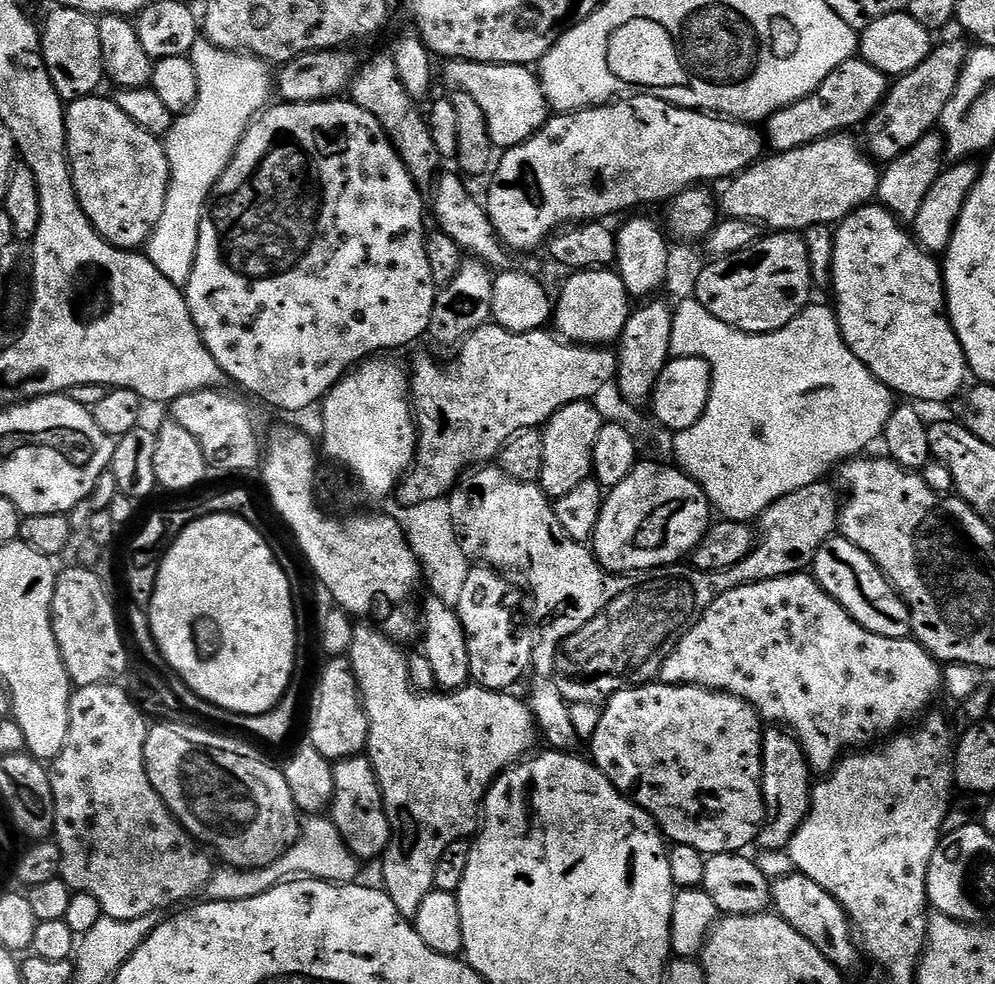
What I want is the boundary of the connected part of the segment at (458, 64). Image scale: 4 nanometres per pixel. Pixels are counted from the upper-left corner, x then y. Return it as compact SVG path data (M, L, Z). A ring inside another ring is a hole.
M449 60L443 66L444 80L449 84L449 89L470 94L470 98L474 98L474 102L482 106L490 138L497 149L507 150L526 142L548 121L548 99L540 88L537 73L525 65L479 64L473 60Z

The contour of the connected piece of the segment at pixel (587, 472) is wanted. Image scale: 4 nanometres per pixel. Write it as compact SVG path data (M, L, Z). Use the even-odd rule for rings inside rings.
M579 400L557 410L542 428L542 474L539 478L540 489L553 501L570 494L582 486L592 476L594 442L598 442L598 430L602 423L600 412L595 403Z

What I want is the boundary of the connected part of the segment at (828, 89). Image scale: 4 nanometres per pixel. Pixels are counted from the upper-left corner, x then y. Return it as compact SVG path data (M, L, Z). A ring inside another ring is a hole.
M853 58L842 62L842 66L838 66L814 94L795 100L790 106L778 110L763 125L762 132L767 147L779 154L798 150L827 136L847 133L852 130L848 128L855 124L863 125L875 113L887 96L889 87L889 77L884 76L882 70L874 70L874 66L864 60Z

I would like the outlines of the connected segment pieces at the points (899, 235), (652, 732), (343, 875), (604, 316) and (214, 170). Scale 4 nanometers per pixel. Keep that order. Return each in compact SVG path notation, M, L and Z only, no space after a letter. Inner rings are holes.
M872 202L863 208L857 208L852 211L846 219L835 225L833 238L833 266L832 277L830 281L830 289L836 295L836 304L834 303L834 311L836 320L840 323L840 333L846 342L846 346L850 346L850 350L861 362L866 365L875 376L882 381L885 386L891 388L893 393L902 395L912 402L920 402L916 400L925 400L928 404L944 404L947 400L952 400L960 392L960 387L964 384L964 375L969 375L970 369L968 360L964 356L962 346L958 342L956 332L952 328L952 322L948 319L946 311L946 297L944 295L944 273L942 264L939 259L931 252L925 252L919 244L916 243L913 233L908 232L903 223L897 220L887 208L879 203Z
M639 684L636 688L624 688L618 694L614 694L603 705L600 713L598 728L590 741L592 753L590 759L606 778L610 778L612 785L623 796L631 799L643 812L647 812L660 829L665 841L682 846L694 846L694 850L704 853L705 857L718 854L743 853L744 848L757 843L760 835L760 827L764 825L764 799L762 798L762 742L764 732L760 715L749 706L742 698L732 696L728 692L712 692L708 688L695 688L689 684Z
M313 815L302 824L300 839L270 866L241 870L231 866L220 866L215 869L210 882L204 887L203 895L214 902L238 902L246 898L258 898L258 894L266 894L275 884L282 884L289 878L311 878L327 880L330 884L350 884L362 868L361 861L352 855L352 851L344 844L331 819L321 815Z
M599 268L598 270L586 270L585 272L572 272L569 280L565 282L564 289L554 300L554 325L555 331L565 341L585 346L612 346L617 343L622 330L628 321L628 315L632 313L633 305L626 286L622 282L619 272L612 268Z
M200 38L192 47L190 59L198 74L198 98L188 112L173 119L172 129L163 141L170 166L166 206L162 206L162 218L158 218L158 226L146 245L148 260L177 286L187 285L194 270L200 220L212 189L228 168L252 121L269 107L274 96L273 73L269 65L256 56L223 52Z

